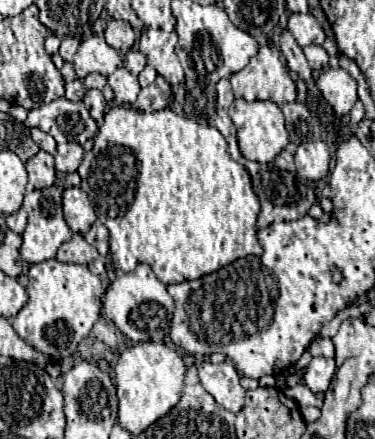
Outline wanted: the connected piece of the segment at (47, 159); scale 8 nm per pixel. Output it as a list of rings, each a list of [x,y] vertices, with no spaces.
[[[39,151],[33,159],[27,161],[29,185],[27,189],[45,189],[55,183],[55,161],[53,155]]]

